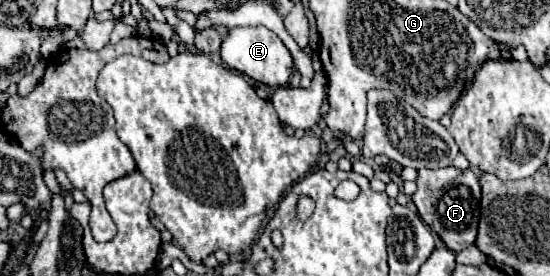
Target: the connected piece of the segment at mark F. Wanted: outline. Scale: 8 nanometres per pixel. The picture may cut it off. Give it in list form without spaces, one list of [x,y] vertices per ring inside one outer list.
[[[454,166],[440,168],[440,170],[418,170],[418,190],[412,196],[422,220],[442,238],[442,242],[460,252],[474,244],[478,234],[478,220],[480,220],[480,184],[478,176],[468,170],[458,170]]]

